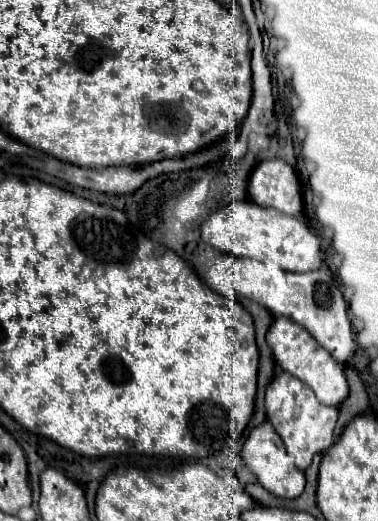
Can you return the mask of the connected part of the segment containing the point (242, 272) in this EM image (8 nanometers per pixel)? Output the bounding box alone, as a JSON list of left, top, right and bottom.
[218,250,356,364]

